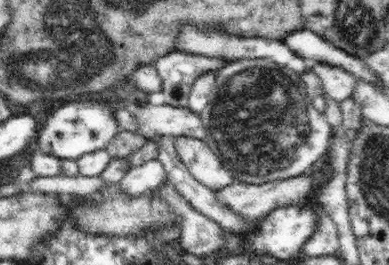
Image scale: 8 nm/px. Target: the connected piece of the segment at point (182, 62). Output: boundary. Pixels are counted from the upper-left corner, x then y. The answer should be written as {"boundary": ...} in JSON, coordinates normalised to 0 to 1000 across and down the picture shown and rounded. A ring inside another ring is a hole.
{"boundary":[[[442,196],[396,234],[396,253],[414,287],[414,343],[424,389],[447,404],[478,404],[496,313],[530,272],[560,272],[581,223],[545,223],[540,215],[481,204],[478,196]]]}

